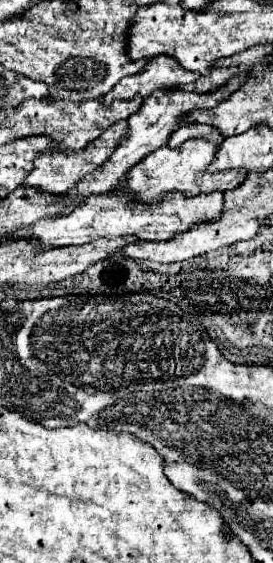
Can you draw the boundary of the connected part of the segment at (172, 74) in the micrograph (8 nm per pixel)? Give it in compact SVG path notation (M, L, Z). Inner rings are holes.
M153 57L147 63L147 69L143 73L121 79L121 83L117 83L103 97L103 101L107 105L115 99L133 99L137 93L141 97L149 97L155 89L167 89L167 87L173 89L175 85L193 83L197 81L197 77L201 75L181 69L181 65L177 65L175 61L169 61L169 57Z

